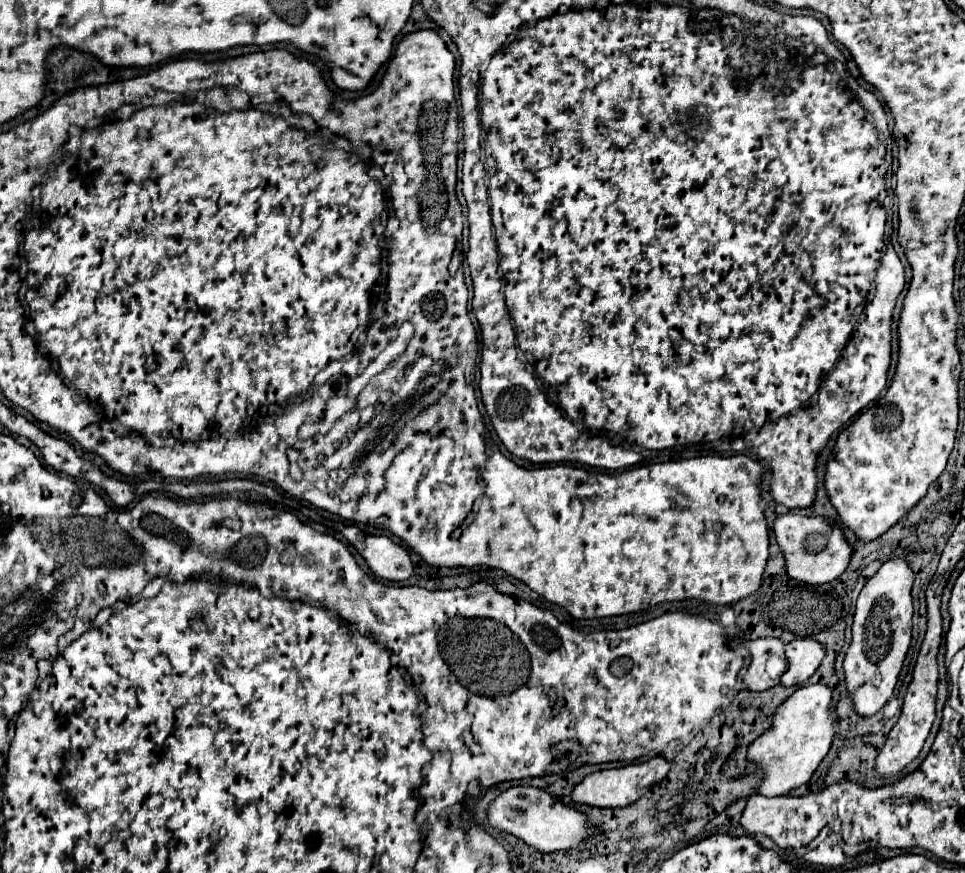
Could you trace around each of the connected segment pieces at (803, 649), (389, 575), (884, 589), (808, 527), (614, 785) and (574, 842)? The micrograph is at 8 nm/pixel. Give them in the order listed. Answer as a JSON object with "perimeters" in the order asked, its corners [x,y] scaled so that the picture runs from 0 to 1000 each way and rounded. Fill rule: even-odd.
{"perimeters":[[[[822,733],[813,740],[813,751],[816,751],[816,770],[809,774],[811,786],[828,786],[836,777],[842,774],[847,763],[851,761],[855,751],[853,738],[845,733]]],[[[360,603],[355,607],[355,614],[378,639],[391,662],[403,667],[420,667],[428,658],[424,632],[401,614],[376,612],[370,603]]],[[[934,639],[919,641],[909,653],[909,658],[898,664],[888,685],[882,717],[882,738],[876,747],[874,770],[876,770],[878,797],[882,800],[882,806],[892,822],[901,822],[907,816],[911,816],[927,790],[932,767],[944,738],[946,662],[948,658],[944,655],[938,641]]],[[[826,589],[805,591],[801,598],[801,612],[813,637],[813,653],[820,664],[849,671],[869,662],[884,635],[884,628],[876,621],[874,609],[867,603],[859,603],[855,593],[836,593]]],[[[679,866],[666,875],[652,875],[646,880],[635,880],[635,882],[623,882],[606,889],[600,898],[594,900],[590,914],[598,921],[608,921],[608,923],[627,923],[627,926],[644,926],[660,914],[664,914],[677,898],[681,898],[689,887],[693,884],[693,873],[685,866]]],[[[530,900],[527,905],[519,907],[505,923],[505,937],[509,948],[527,953],[559,976],[598,971],[608,960],[610,951],[612,955],[617,955],[617,951],[608,944],[606,932],[581,921],[575,912],[552,900]]]]}

